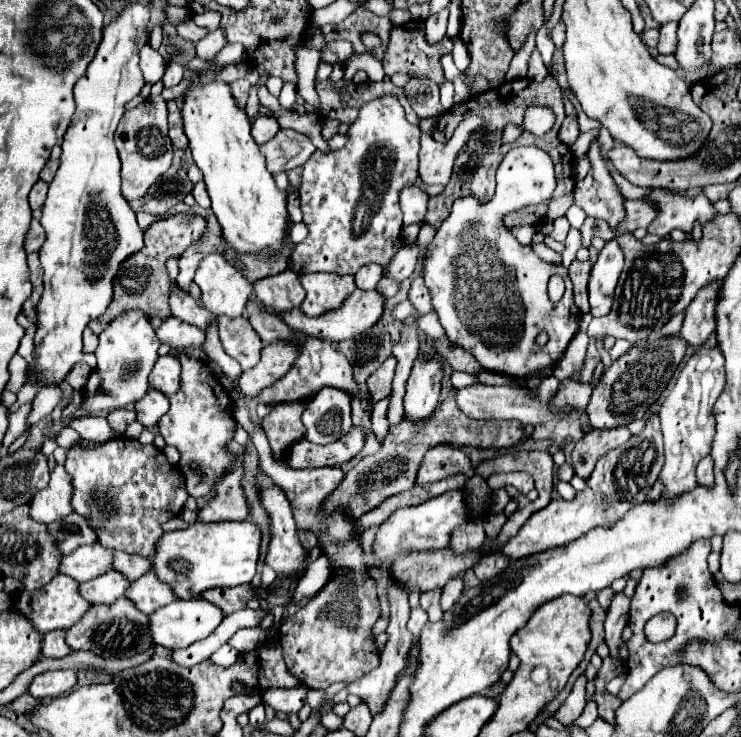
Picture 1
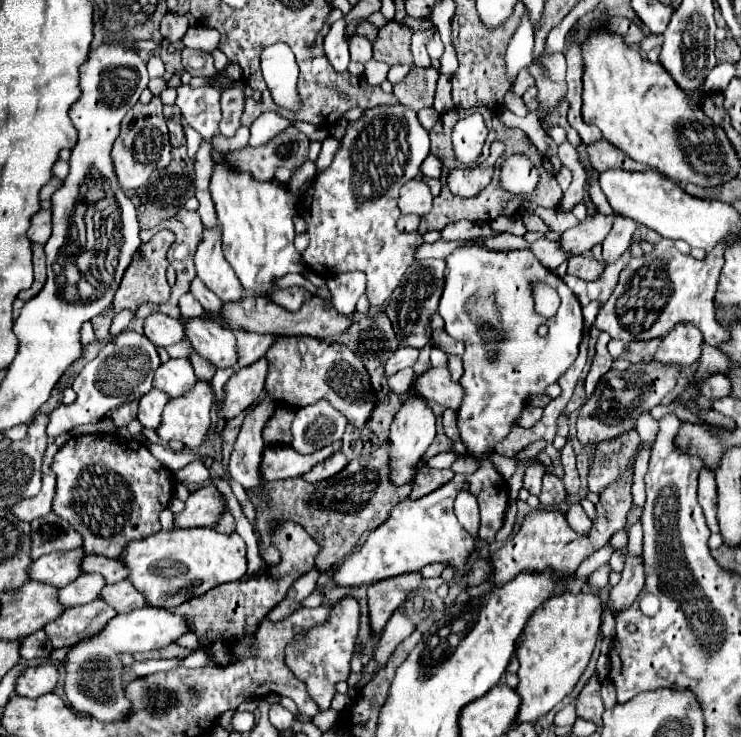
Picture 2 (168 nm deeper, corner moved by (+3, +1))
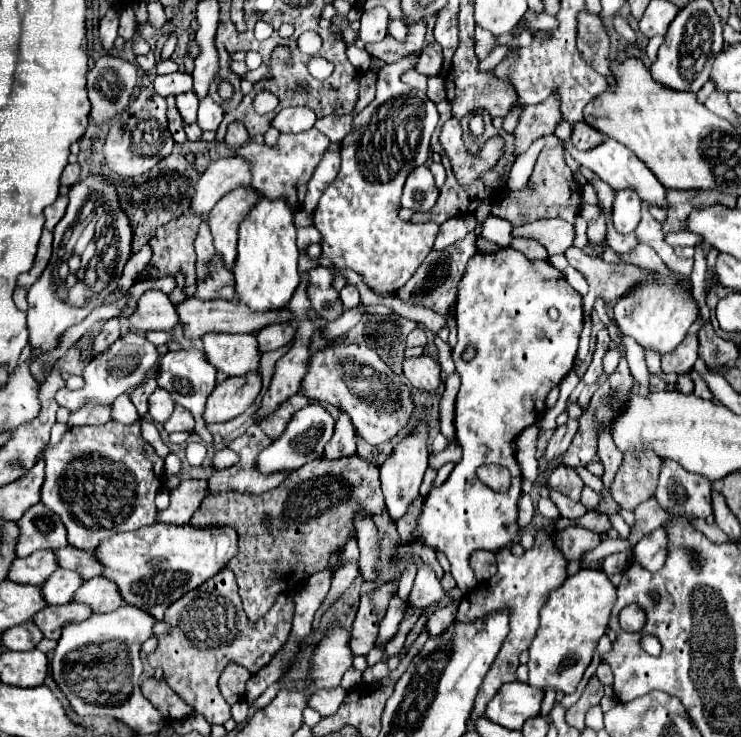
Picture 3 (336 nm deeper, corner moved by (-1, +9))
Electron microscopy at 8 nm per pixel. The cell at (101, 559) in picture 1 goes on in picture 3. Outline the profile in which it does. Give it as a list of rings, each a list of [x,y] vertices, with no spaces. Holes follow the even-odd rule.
[[[37,550],[37,552],[29,554],[27,558],[13,560],[9,580],[21,582],[21,584],[41,586],[41,584],[45,584],[45,578],[49,578],[49,574],[53,574],[53,570],[57,570],[57,568],[59,566],[57,566],[55,552]]]

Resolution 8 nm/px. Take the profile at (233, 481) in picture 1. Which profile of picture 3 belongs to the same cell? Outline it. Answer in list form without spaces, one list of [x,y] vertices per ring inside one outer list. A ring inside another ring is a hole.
[[[185,480],[171,490],[171,504],[167,510],[157,514],[157,522],[167,524],[189,524],[201,500],[209,494],[207,480]]]

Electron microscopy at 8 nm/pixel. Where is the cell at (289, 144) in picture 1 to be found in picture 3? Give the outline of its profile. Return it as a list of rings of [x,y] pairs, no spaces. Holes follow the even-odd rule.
[[[239,156],[219,158],[199,178],[191,210],[207,214],[225,194],[239,186],[251,186],[251,162]]]

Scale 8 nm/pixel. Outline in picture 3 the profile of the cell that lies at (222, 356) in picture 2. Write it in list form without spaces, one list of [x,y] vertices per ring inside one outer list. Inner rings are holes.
[[[205,334],[207,360],[223,374],[241,376],[259,368],[259,348],[253,334]]]

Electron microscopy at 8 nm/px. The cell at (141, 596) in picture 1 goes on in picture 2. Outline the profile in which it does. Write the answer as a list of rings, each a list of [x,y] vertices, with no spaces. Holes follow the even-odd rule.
[[[121,580],[117,584],[103,586],[99,598],[107,602],[111,608],[115,608],[117,614],[145,608],[145,598],[141,598],[141,592],[137,592],[129,580]]]

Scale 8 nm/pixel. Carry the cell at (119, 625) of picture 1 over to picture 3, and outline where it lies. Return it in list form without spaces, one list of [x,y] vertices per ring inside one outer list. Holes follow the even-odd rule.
[[[69,602],[69,604],[63,604],[63,606],[47,606],[47,608],[43,608],[41,612],[35,614],[33,622],[41,628],[45,638],[59,640],[61,630],[65,628],[65,624],[83,622],[89,616],[91,616],[89,606],[81,606],[81,602]]]

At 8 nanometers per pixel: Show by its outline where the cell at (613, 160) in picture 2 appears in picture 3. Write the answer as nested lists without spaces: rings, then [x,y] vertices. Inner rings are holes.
[[[577,122],[573,124],[573,144],[577,146],[577,150],[593,150],[593,146],[599,146],[603,140],[601,140],[601,132],[599,130],[593,130],[587,122]]]

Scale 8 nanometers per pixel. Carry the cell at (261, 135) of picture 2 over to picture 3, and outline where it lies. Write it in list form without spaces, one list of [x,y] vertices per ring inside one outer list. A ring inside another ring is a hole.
[[[295,106],[295,108],[283,108],[273,118],[273,128],[279,132],[303,132],[313,128],[315,124],[315,112],[307,106]]]

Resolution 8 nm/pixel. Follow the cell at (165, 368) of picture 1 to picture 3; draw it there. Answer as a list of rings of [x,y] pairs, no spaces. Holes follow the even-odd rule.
[[[179,350],[179,352],[169,352],[165,356],[159,358],[157,362],[157,370],[155,370],[155,378],[157,378],[157,384],[161,388],[165,388],[173,402],[175,404],[181,404],[185,406],[187,410],[191,410],[191,414],[195,416],[195,432],[201,436],[201,440],[205,444],[211,444],[213,442],[213,436],[211,432],[207,430],[207,424],[205,420],[201,418],[201,412],[205,410],[205,402],[207,402],[207,396],[213,392],[215,388],[215,382],[217,382],[217,370],[207,362],[205,354],[201,350]]]

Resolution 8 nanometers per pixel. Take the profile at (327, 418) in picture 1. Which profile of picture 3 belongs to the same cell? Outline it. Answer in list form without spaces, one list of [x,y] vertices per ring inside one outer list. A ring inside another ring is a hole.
[[[307,404],[305,408],[297,410],[297,414],[293,414],[285,432],[257,456],[257,468],[263,474],[273,474],[273,472],[281,472],[281,470],[297,470],[303,464],[307,464],[323,454],[323,448],[331,440],[333,430],[335,430],[335,420],[331,418],[331,414],[325,408],[321,404]]]

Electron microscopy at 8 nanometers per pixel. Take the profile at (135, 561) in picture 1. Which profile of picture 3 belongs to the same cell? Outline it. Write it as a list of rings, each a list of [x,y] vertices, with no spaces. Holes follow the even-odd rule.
[[[65,546],[61,550],[55,550],[59,566],[61,568],[69,568],[79,572],[85,580],[101,576],[103,574],[103,566],[101,562],[97,562],[97,558],[91,552],[85,550],[77,550],[75,546]]]

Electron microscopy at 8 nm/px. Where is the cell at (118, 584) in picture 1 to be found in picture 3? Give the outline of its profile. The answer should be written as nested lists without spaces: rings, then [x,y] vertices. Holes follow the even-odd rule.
[[[57,570],[41,588],[45,600],[53,604],[67,604],[73,600],[73,594],[81,588],[81,574],[73,574],[73,570]]]

